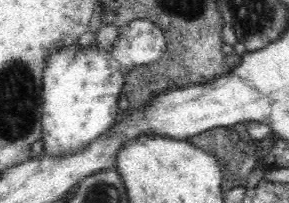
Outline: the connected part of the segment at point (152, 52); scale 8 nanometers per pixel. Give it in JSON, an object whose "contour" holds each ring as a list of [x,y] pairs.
{"contour":[[[136,18],[118,29],[117,39],[111,51],[99,51],[93,43],[87,47],[78,47],[78,42],[61,44],[48,51],[43,67],[42,91],[42,132],[43,150],[50,155],[75,153],[75,150],[89,145],[93,138],[99,137],[115,123],[115,115],[121,112],[117,106],[119,94],[122,92],[125,75],[139,65],[156,62],[166,51],[166,36],[163,30],[146,18]]]}

